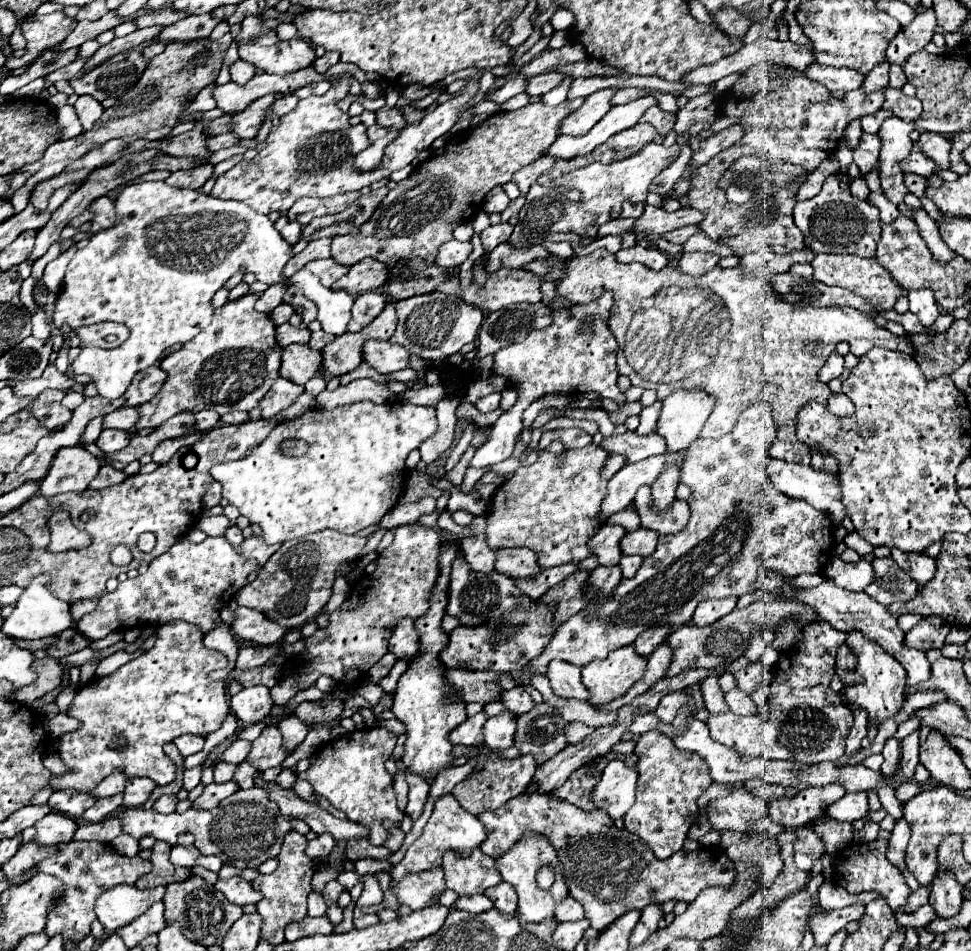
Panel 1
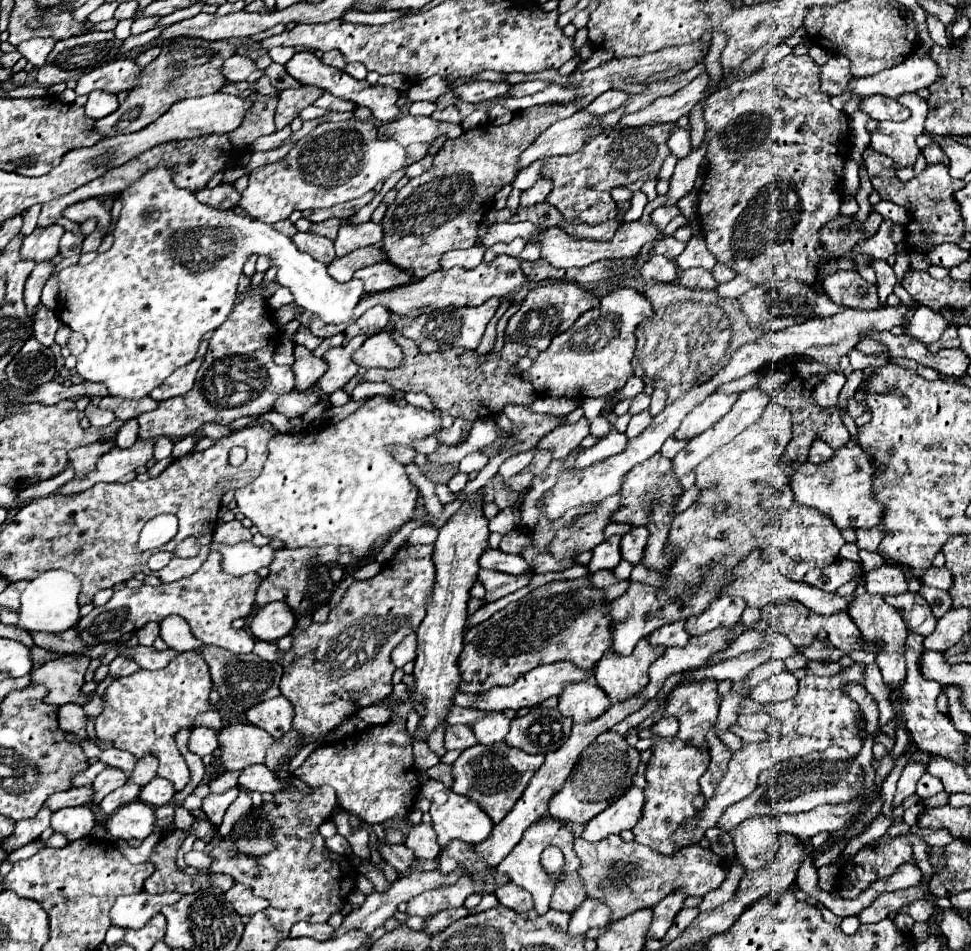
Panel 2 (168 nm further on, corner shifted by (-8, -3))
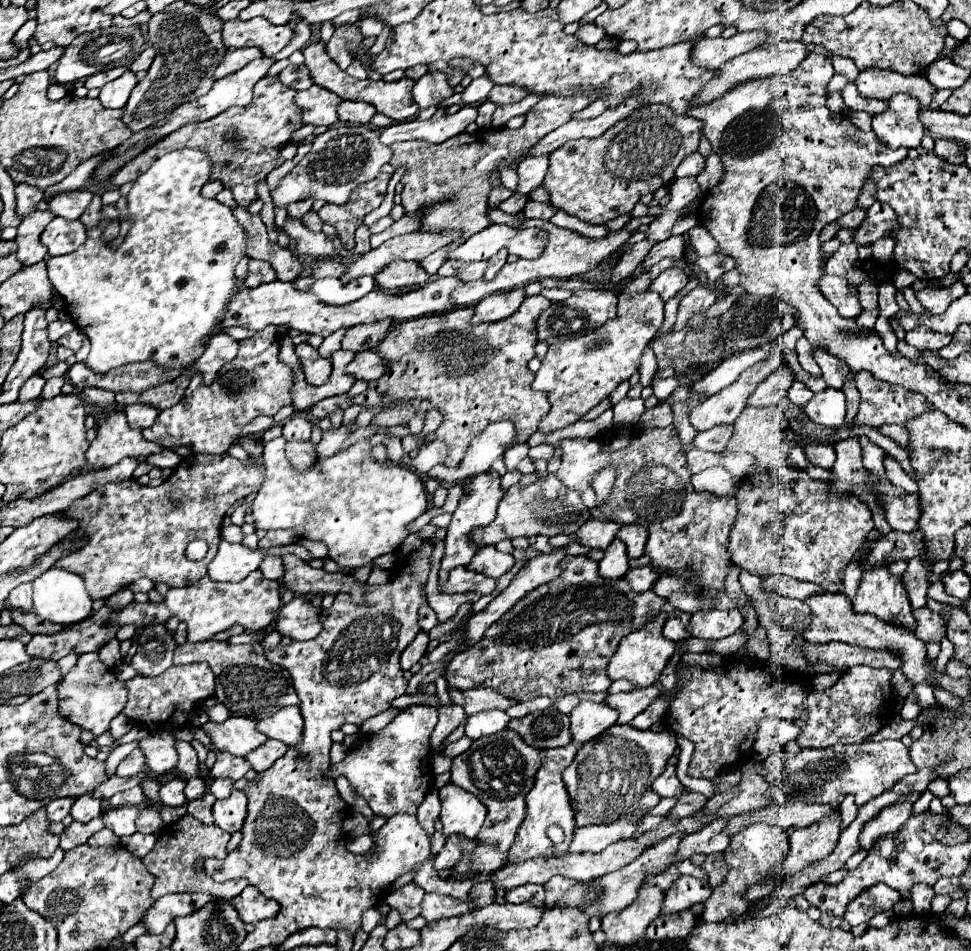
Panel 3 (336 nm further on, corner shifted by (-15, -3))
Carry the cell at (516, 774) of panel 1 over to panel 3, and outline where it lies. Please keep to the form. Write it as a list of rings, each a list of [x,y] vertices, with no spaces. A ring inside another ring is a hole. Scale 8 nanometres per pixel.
[[[504,729],[496,735],[486,735],[472,741],[470,749],[452,761],[452,783],[474,793],[488,809],[482,831],[476,841],[484,845],[496,845],[500,851],[508,851],[514,843],[516,831],[526,815],[526,793],[532,789],[534,775],[540,769],[540,751],[520,739],[516,731]]]

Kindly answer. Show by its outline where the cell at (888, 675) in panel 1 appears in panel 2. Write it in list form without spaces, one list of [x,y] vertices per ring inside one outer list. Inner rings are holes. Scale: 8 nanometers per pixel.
[[[859,583],[857,585],[857,591],[855,591],[855,599],[849,605],[849,615],[855,621],[855,625],[859,627],[863,639],[867,643],[879,647],[879,651],[875,653],[875,659],[877,659],[877,665],[879,665],[879,669],[883,673],[885,687],[899,689],[901,679],[905,679],[903,645],[905,645],[905,635],[907,635],[907,627],[905,627],[905,623],[901,619],[901,613],[895,607],[887,605],[881,595],[869,595],[865,591],[865,587],[861,587],[861,583]]]

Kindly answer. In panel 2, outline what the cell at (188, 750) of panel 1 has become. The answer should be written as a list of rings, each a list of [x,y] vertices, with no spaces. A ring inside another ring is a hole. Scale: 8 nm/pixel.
[[[195,727],[191,731],[189,751],[193,751],[195,755],[199,755],[199,757],[211,755],[217,747],[219,747],[219,741],[217,741],[217,735],[215,735],[213,729],[209,729],[209,727]]]

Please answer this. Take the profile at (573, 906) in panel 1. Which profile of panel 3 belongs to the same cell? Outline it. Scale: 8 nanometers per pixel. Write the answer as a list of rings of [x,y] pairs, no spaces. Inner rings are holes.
[[[552,877],[552,879],[544,885],[544,889],[546,889],[546,905],[548,905],[548,907],[554,907],[554,905],[564,897],[564,893],[566,893],[572,885],[576,885],[574,879]]]

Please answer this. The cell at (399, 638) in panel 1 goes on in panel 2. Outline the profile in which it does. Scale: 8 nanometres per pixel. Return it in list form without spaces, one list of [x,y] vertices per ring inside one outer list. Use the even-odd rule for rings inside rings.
[[[407,635],[405,639],[403,639],[403,643],[399,643],[395,649],[393,649],[393,653],[391,653],[391,661],[395,663],[395,667],[403,667],[405,663],[409,663],[409,661],[413,661],[415,659],[415,635]]]

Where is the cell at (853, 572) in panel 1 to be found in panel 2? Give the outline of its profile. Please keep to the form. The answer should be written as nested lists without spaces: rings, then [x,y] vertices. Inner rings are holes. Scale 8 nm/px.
[[[881,565],[877,569],[871,569],[863,575],[865,589],[869,593],[903,593],[907,591],[907,581],[901,569],[891,565]]]

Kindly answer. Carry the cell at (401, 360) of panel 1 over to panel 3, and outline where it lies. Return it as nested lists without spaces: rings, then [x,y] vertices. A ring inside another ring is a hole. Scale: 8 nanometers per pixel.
[[[370,349],[364,353],[356,353],[354,361],[348,365],[348,375],[362,381],[374,381],[380,375],[384,375],[384,371],[386,371],[384,361],[376,351],[370,351]]]

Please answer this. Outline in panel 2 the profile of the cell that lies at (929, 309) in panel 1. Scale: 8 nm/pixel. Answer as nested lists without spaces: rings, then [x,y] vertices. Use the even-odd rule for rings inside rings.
[[[919,305],[913,319],[911,319],[911,323],[905,327],[905,333],[913,335],[915,339],[921,339],[923,343],[929,345],[929,343],[939,341],[939,337],[943,335],[947,325],[949,323],[945,321],[943,313],[933,311],[933,309],[925,307],[925,305]]]

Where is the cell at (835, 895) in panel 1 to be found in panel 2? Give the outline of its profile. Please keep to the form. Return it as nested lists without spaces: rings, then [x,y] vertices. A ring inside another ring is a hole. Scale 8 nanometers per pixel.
[[[915,901],[911,905],[901,907],[901,911],[907,913],[907,915],[911,915],[915,921],[927,921],[933,915],[935,907],[933,907],[931,901]]]

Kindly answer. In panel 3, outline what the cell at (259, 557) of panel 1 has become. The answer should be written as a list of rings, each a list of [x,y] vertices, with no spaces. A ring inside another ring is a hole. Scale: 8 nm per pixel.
[[[220,541],[216,557],[208,565],[208,577],[212,581],[242,581],[258,569],[264,553],[254,551],[246,545],[234,545]]]

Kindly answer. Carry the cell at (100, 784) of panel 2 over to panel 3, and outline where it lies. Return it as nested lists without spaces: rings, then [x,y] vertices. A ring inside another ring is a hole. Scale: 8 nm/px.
[[[134,749],[134,751],[118,765],[116,775],[118,775],[118,777],[132,777],[132,775],[144,771],[144,767],[146,767],[146,757],[144,757],[144,753],[142,753],[140,749]]]

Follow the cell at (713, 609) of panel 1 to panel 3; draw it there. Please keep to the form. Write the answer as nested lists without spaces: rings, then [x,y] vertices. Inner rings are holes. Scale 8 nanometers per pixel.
[[[714,609],[708,613],[692,615],[688,623],[688,633],[692,637],[716,641],[716,639],[736,633],[742,627],[742,623],[744,623],[744,617],[740,615],[738,609],[728,609],[728,611]]]

